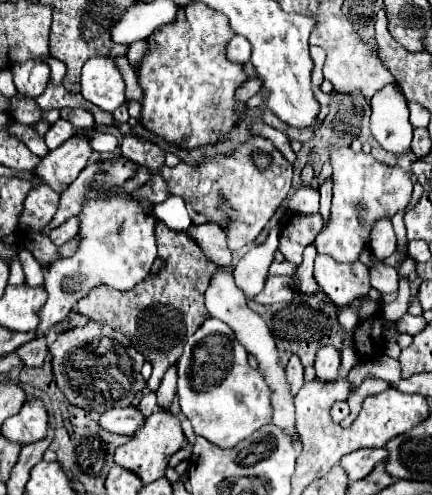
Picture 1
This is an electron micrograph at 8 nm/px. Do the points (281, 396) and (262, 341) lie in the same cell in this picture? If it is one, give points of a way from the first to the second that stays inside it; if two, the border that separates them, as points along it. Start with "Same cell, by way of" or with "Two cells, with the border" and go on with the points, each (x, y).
Same cell, by way of (272, 369)

